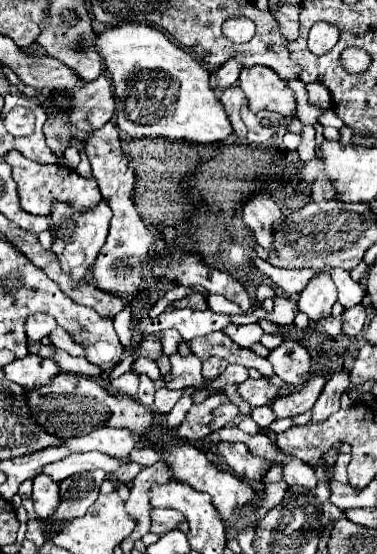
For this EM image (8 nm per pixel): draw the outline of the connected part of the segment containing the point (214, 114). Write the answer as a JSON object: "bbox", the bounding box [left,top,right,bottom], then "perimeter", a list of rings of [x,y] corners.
{"bbox":[73,23,233,143],"perimeter":[[[143,23],[107,27],[91,41],[75,41],[73,49],[91,47],[101,55],[113,81],[117,125],[133,137],[185,139],[191,143],[215,143],[233,135],[221,101],[209,87],[209,71],[167,35]]]}

